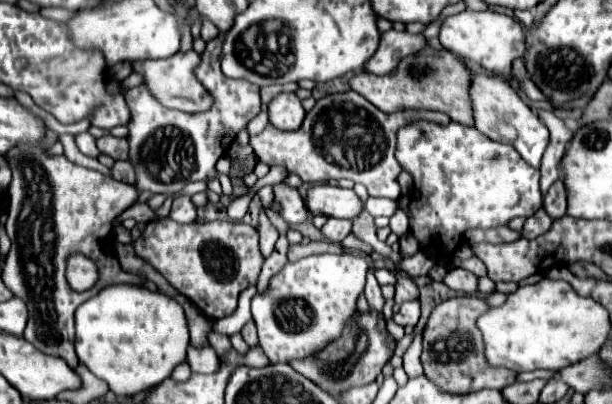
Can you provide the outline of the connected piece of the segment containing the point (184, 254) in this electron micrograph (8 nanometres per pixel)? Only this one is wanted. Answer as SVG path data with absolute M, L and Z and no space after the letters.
M155 219L147 223L133 247L137 255L151 263L169 281L169 285L215 321L235 311L239 293L259 277L263 265L257 229L237 221L195 221L181 225L171 219Z

